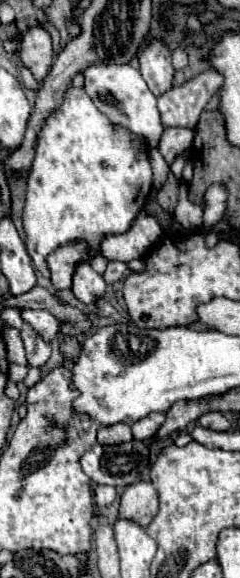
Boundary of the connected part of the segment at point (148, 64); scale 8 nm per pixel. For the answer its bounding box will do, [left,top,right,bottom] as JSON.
[137,39,175,97]

